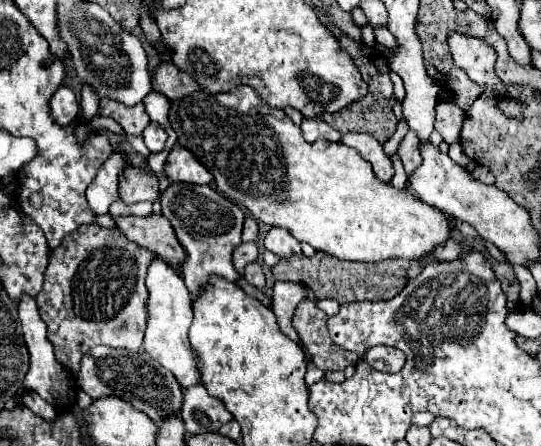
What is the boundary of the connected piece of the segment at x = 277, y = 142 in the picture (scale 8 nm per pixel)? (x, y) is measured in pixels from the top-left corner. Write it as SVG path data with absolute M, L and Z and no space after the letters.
M237 86L235 90L219 94L197 90L173 100L169 124L177 134L177 142L193 152L193 156L213 174L217 192L231 202L245 206L255 220L261 220L267 226L285 228L299 242L307 242L315 250L327 252L339 260L417 260L449 240L449 222L441 210L421 202L409 190L397 190L391 184L379 182L371 164L367 164L357 150L327 140L307 142L301 128L295 126L281 108L267 106L251 86Z

